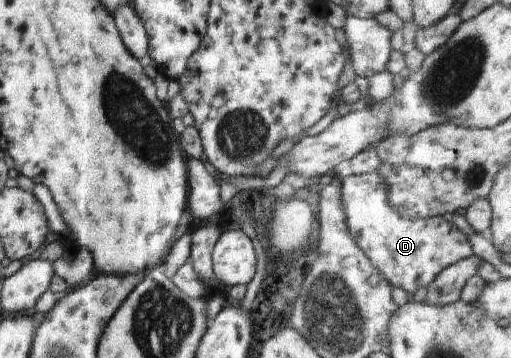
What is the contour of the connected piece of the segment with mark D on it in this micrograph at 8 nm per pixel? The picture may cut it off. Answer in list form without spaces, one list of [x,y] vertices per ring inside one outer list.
[[[378,171],[365,175],[351,174],[341,179],[341,203],[343,203],[343,211],[345,211],[347,233],[351,235],[353,241],[357,243],[357,247],[365,253],[365,257],[379,269],[379,273],[391,283],[392,287],[401,287],[407,293],[415,293],[419,287],[427,288],[429,283],[446,267],[473,255],[471,243],[467,236],[459,231],[455,222],[449,222],[442,216],[405,219],[399,215],[397,209],[393,209],[389,205],[387,193],[389,193],[389,187]]]

